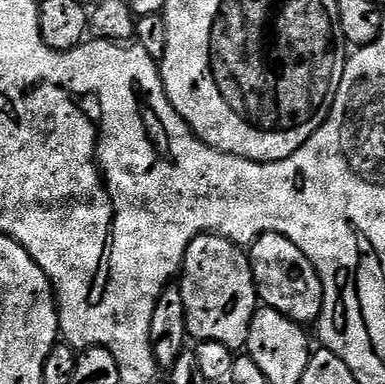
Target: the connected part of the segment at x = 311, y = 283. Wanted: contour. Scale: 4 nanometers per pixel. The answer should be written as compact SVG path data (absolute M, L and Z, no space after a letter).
M268 232L248 245L247 255L258 301L299 325L316 325L323 310L323 286L307 254L303 254L303 250L299 250L299 246L291 242L291 238Z

